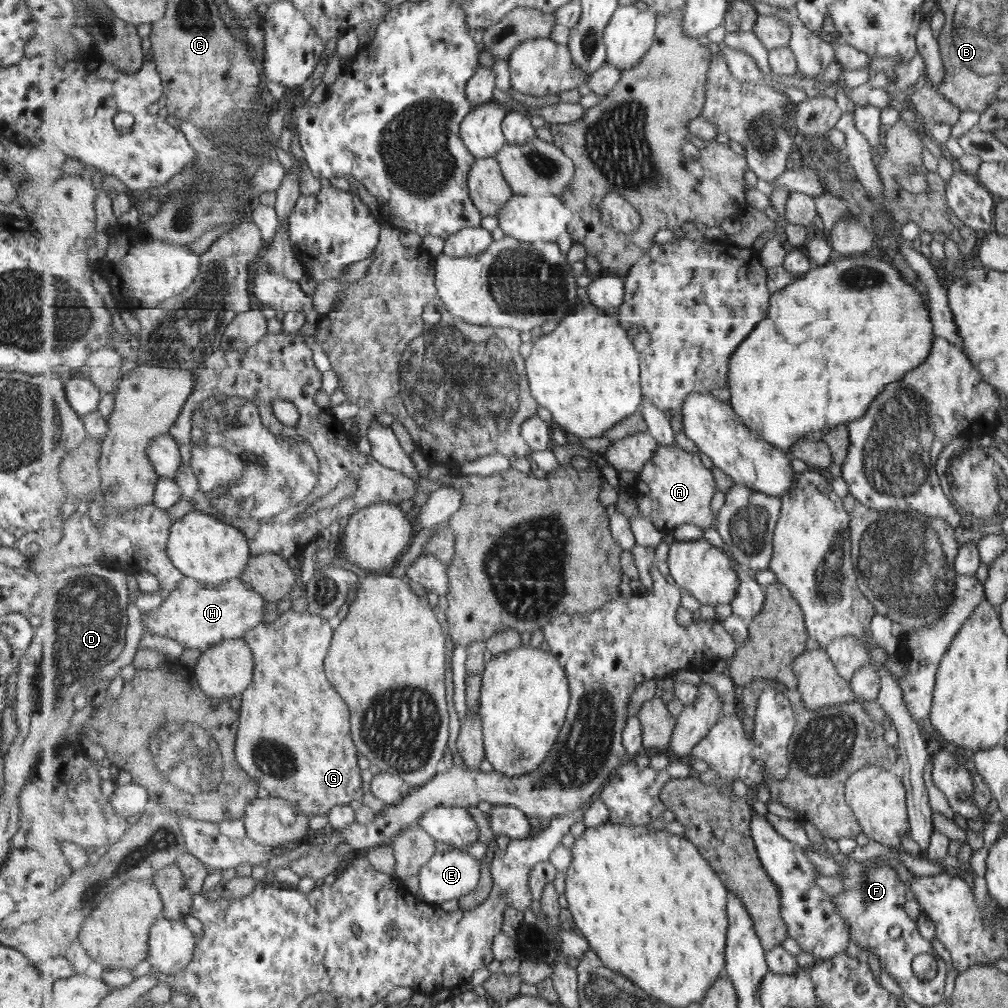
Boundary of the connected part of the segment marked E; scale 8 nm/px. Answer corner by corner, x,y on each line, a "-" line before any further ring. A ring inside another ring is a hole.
449,849
448,852
436,852
423,869
417,875
420,880
420,893
424,897
424,902
435,904
436,906
449,902
449,900
460,900
477,889
482,878
482,864
471,854
457,849

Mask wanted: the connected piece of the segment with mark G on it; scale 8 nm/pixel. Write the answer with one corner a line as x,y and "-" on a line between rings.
290,610
275,621
257,625
244,636
254,652
255,672
254,681
241,695
236,758
270,796
295,803
308,817
328,815
335,806
351,804
363,796
360,750
352,734
351,712
326,675
326,658
334,640
335,625
323,616

